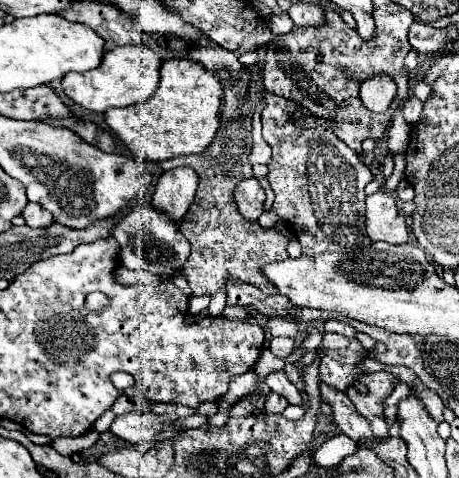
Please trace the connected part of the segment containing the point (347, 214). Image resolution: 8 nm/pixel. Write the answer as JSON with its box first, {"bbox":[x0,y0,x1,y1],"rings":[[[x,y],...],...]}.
{"bbox":[260,91,372,255],"rings":[[[266,91],[262,99],[264,99],[264,109],[260,113],[262,127],[264,127],[262,135],[266,143],[272,147],[272,161],[268,163],[270,167],[268,181],[276,195],[272,211],[294,229],[296,239],[302,245],[302,253],[316,255],[324,251],[338,251],[338,249],[344,249],[346,243],[362,245],[362,247],[370,245],[372,241],[366,237],[366,217],[362,217],[362,213],[364,213],[364,199],[366,199],[364,187],[372,181],[372,171],[362,163],[356,151],[352,151],[336,135],[324,129],[304,129],[304,131],[294,129],[294,125],[288,121],[290,109],[294,107],[290,99],[284,99],[270,91]]]}

